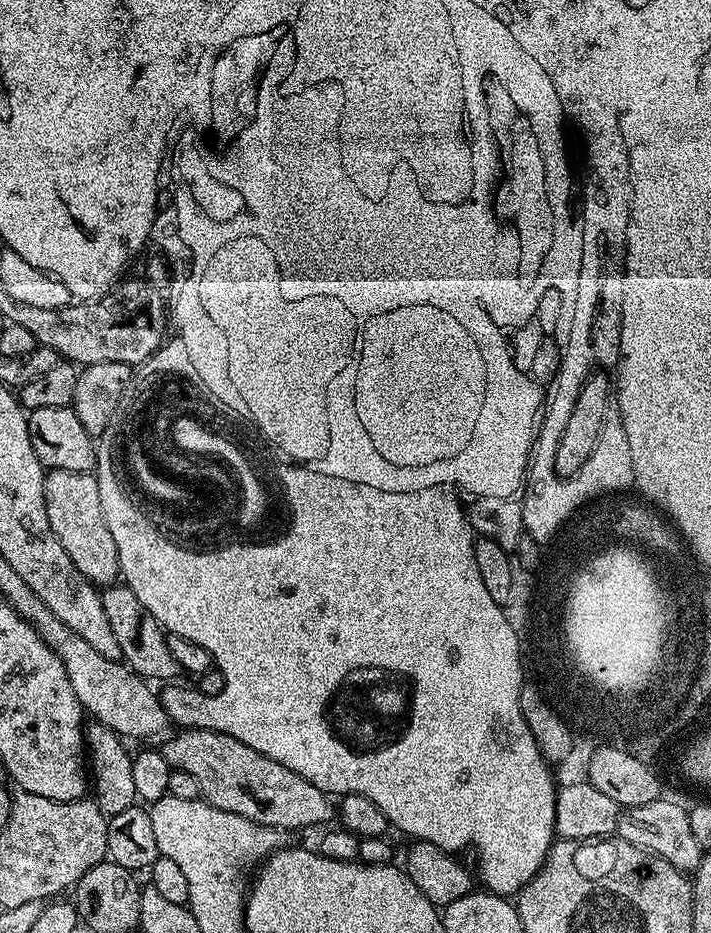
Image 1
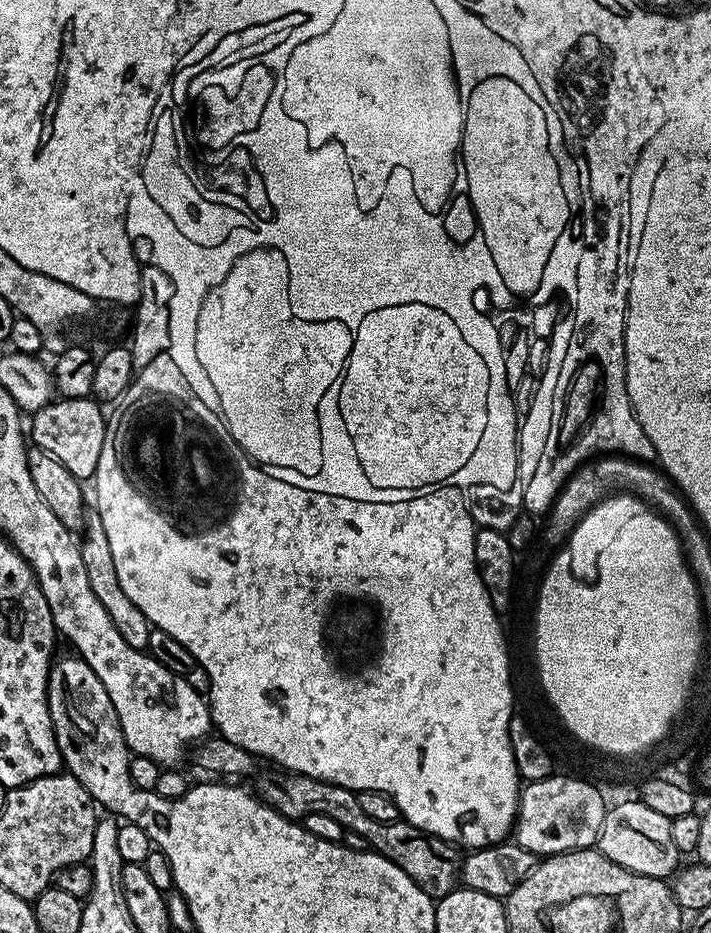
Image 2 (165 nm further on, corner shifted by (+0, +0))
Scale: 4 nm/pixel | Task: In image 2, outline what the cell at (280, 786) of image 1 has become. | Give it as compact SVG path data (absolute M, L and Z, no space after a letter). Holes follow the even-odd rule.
M279 775L262 777L257 782L255 791L259 799L269 804L275 812L281 812L287 820L300 822L310 814L324 812L327 817L340 823L345 830L362 834L371 851L394 862L398 870L406 870L406 874L410 874L410 878L414 878L417 886L428 896L439 898L457 887L457 845L448 844L442 838L418 830L418 826L408 824L403 818L394 822L374 822L374 818L370 818L370 814L364 813L362 806L358 806L356 793L351 792L349 788L328 784L325 780L315 780L309 776Z

